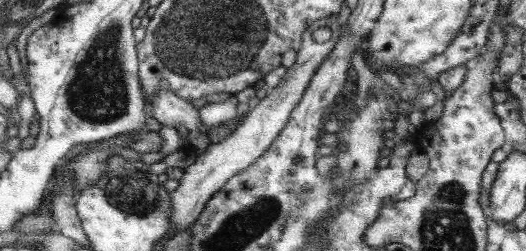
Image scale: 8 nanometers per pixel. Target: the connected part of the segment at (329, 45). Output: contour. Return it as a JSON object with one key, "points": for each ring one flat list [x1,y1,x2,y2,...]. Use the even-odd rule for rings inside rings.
{"points":[[321,18,313,22,313,25,305,30,304,43,297,52,297,60,293,66,287,68,287,74,285,74,283,80,275,88,269,89,267,96,233,125,235,129,231,135,220,143,211,143,205,152,197,155,193,165,184,169,184,175,179,179,179,186,171,192,174,233,179,233,193,226,200,214,203,213,212,195,220,190,233,176,239,175,241,171,248,170,280,138,289,119,292,118,291,111,296,110,296,106,304,98,317,67,332,53,333,47,336,47,341,31,342,29,339,29,335,18],[319,27,329,27,331,29,332,34,328,41,317,43,313,39,313,31,319,29]]}

